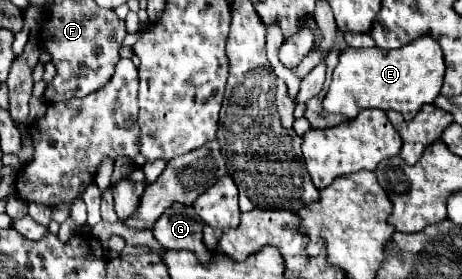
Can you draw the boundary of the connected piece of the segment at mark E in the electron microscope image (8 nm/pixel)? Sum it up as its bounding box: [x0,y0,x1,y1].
[323,36,445,120]

